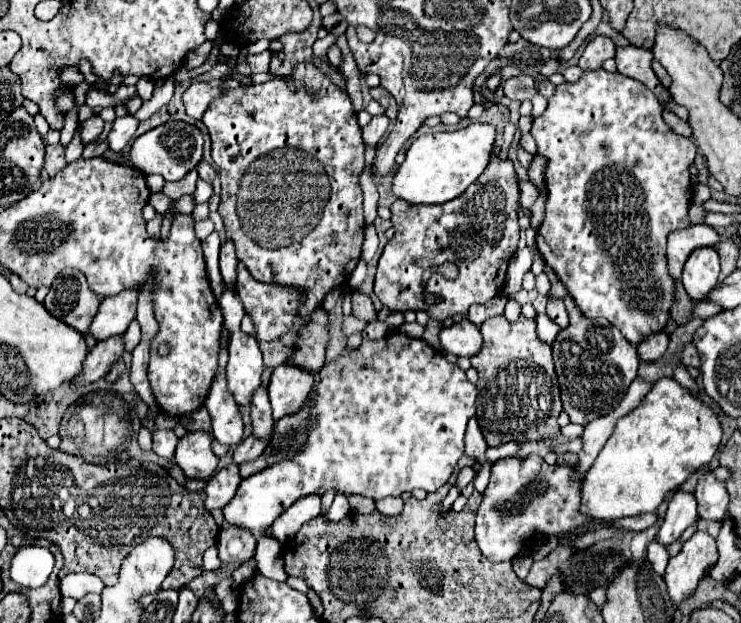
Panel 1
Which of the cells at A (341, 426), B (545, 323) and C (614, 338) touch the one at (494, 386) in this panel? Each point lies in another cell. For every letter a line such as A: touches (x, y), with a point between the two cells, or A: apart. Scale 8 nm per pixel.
A: touches (476, 399)
B: touches (539, 336)
C: touches (556, 377)

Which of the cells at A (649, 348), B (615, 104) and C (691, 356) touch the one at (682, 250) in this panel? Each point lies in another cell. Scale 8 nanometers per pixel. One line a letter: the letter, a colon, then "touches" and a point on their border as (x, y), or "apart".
A: apart
B: touches (666, 251)
C: apart

